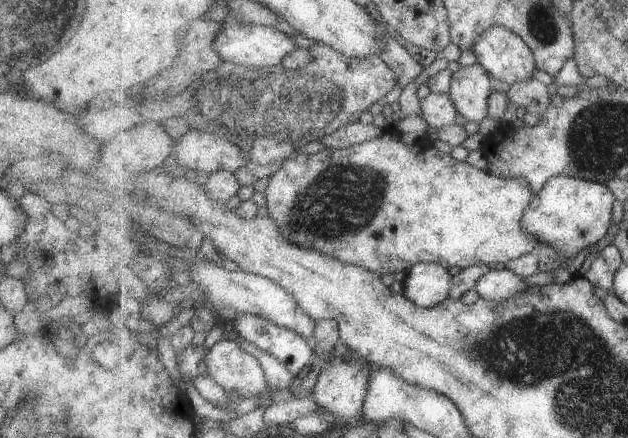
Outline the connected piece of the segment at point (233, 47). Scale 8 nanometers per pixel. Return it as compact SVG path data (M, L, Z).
M231 18L225 22L222 31L217 35L216 50L230 63L244 67L276 67L285 57L297 49L295 39L269 25L237 24Z

